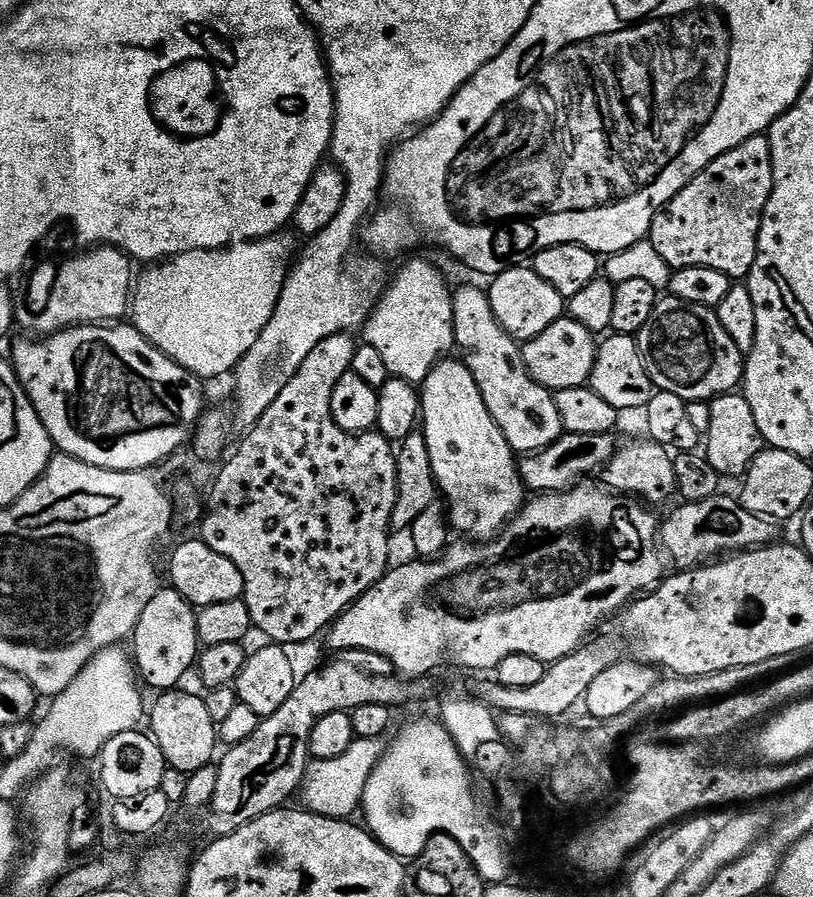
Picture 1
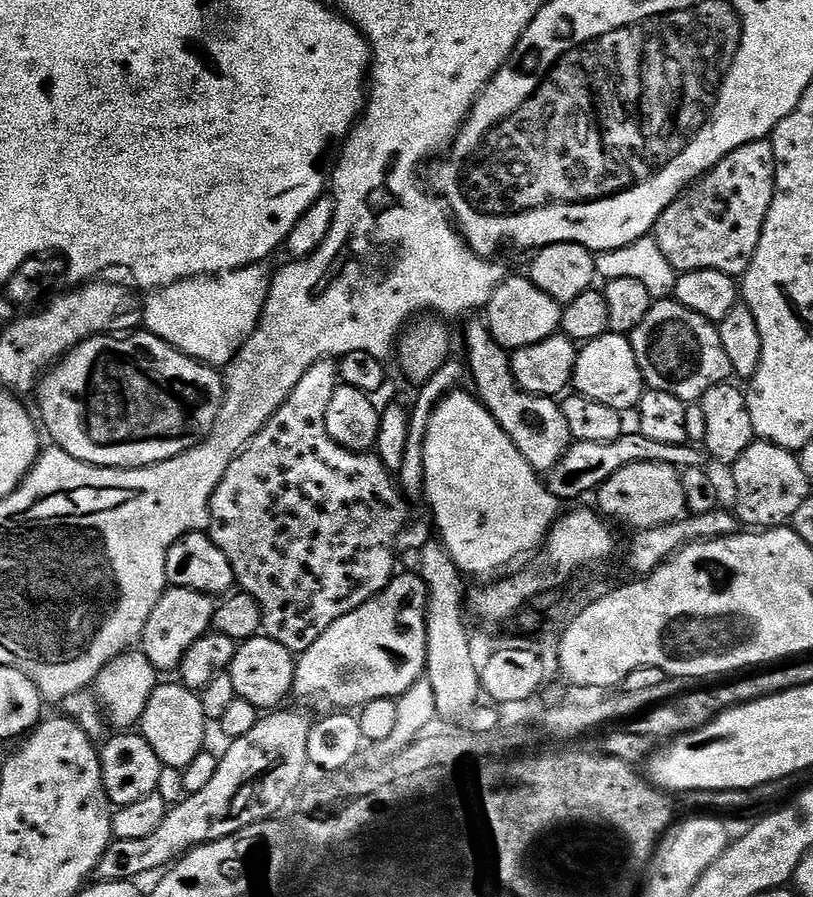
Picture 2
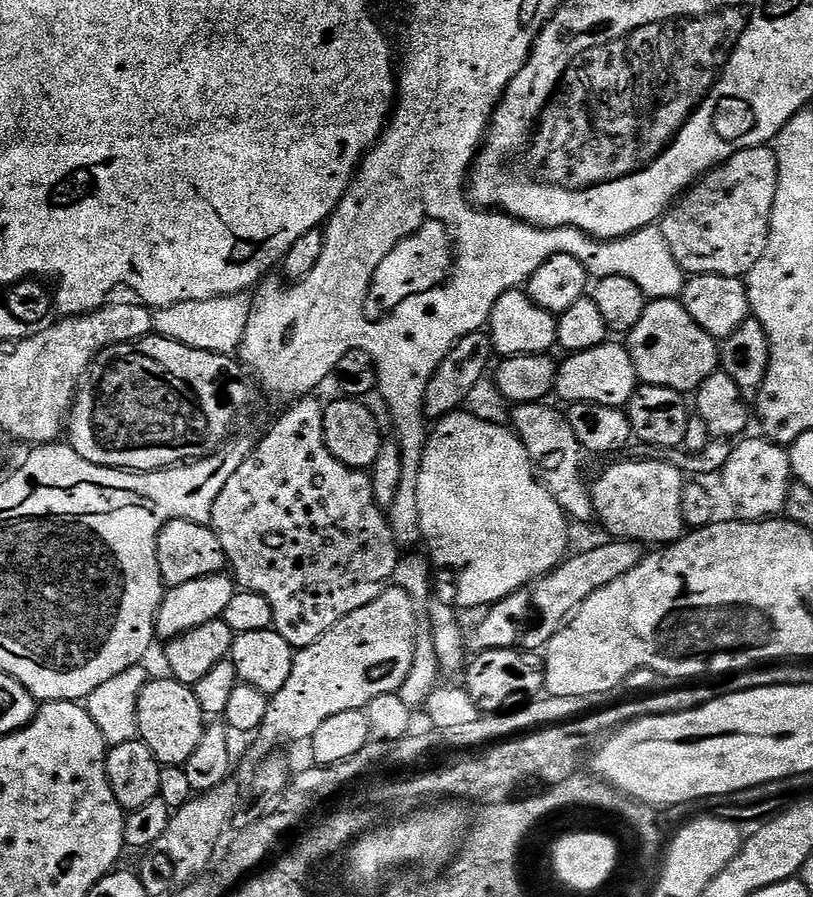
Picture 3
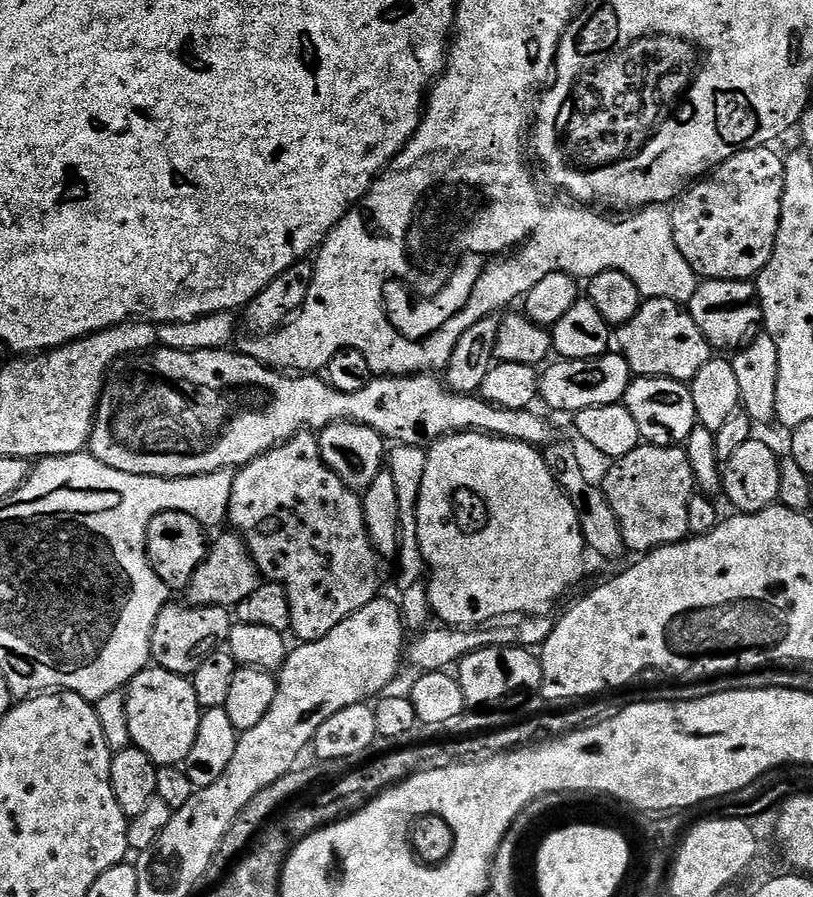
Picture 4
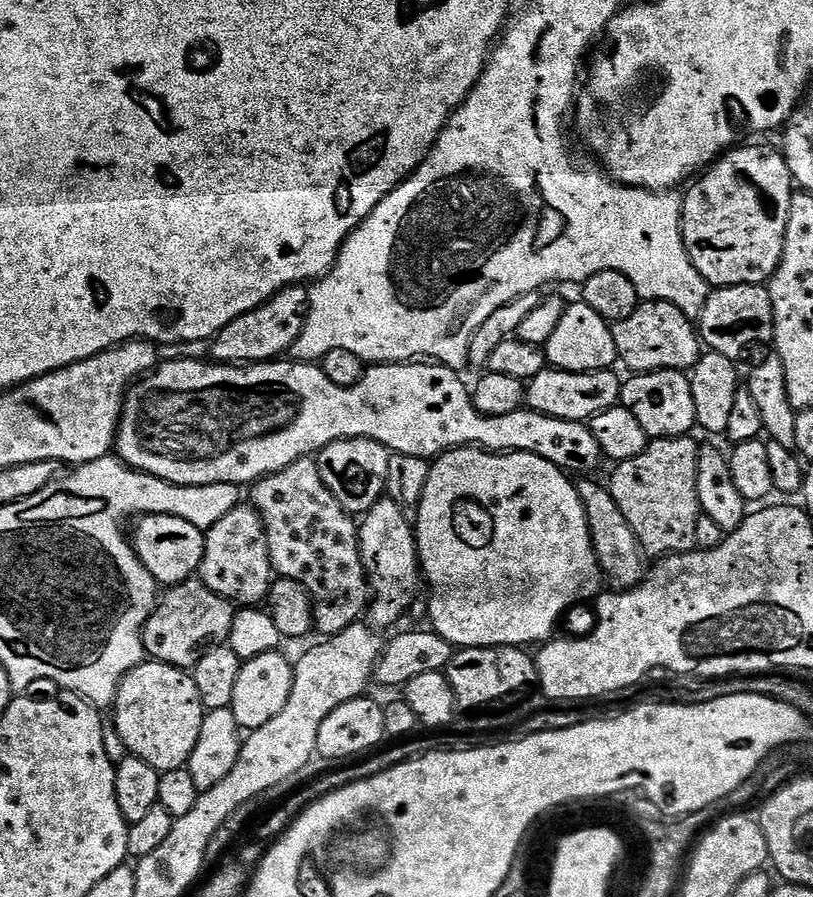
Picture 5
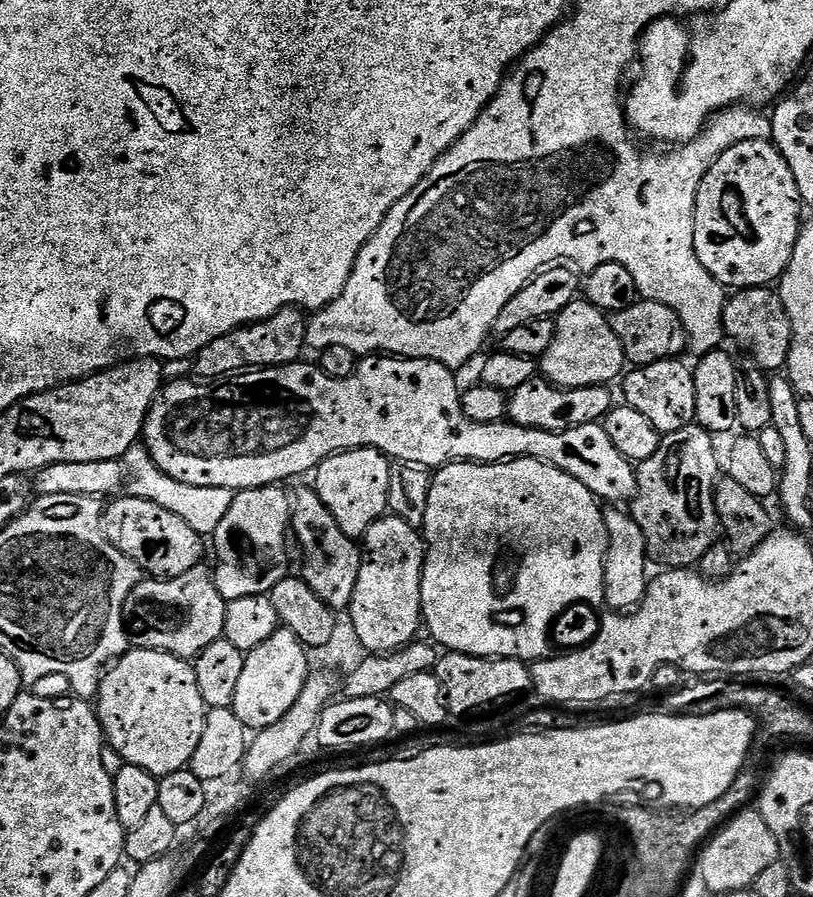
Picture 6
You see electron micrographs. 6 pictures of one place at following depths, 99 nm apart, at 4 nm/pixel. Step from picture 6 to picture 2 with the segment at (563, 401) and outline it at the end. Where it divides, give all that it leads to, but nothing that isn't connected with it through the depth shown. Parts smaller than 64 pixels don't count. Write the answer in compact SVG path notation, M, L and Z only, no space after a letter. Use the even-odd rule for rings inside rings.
M608 331L604 336L587 341L576 353L571 387L579 395L602 402L602 406L610 406L622 414L628 414L631 408L633 411L639 405L646 385L638 358L634 358L631 339L627 335Z

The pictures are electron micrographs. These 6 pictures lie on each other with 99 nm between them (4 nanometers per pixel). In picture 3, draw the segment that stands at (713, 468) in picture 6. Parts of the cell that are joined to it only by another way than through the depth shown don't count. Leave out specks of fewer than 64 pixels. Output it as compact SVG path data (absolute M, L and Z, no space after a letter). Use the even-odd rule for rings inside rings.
M620 460L617 464L612 464L596 480L596 485L591 485L590 491L595 519L604 523L604 528L615 539L635 540L637 544L645 546L667 546L681 539L686 525L682 516L682 494L686 487L685 473L680 472L667 460Z

